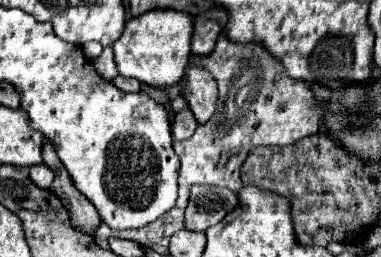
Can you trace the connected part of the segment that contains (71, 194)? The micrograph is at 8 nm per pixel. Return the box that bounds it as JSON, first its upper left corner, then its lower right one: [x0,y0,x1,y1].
[43,140,101,236]

